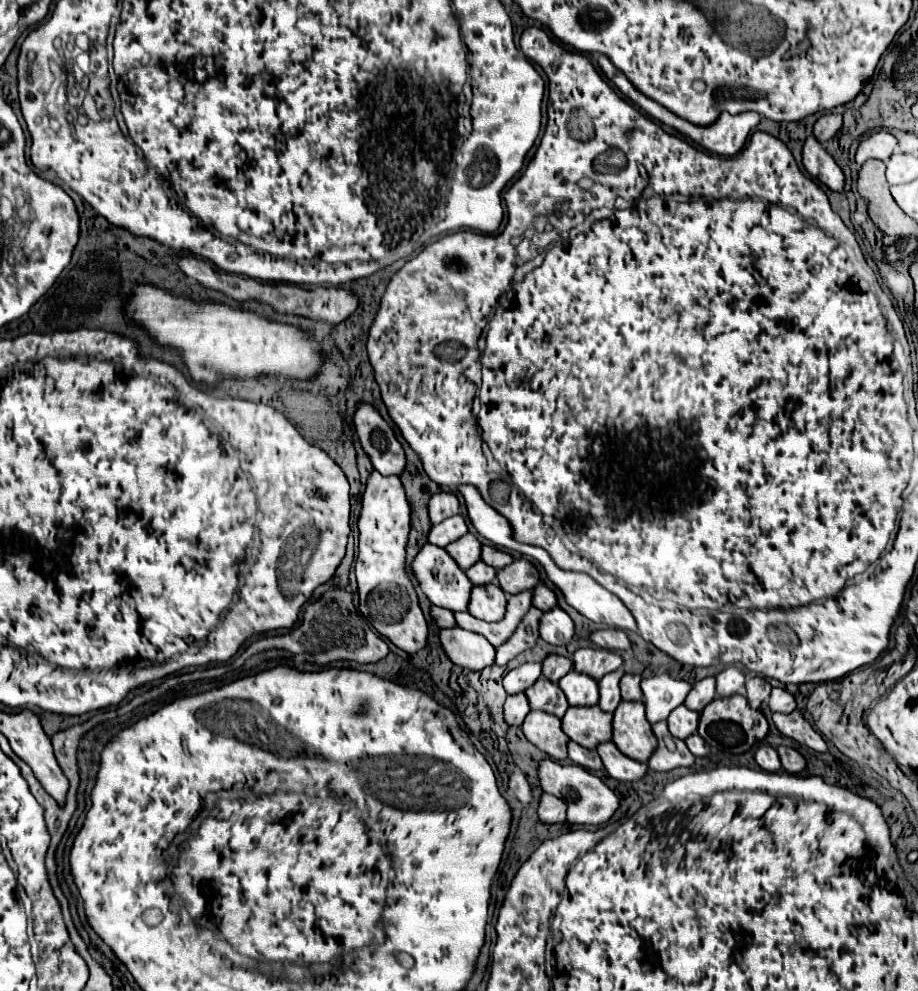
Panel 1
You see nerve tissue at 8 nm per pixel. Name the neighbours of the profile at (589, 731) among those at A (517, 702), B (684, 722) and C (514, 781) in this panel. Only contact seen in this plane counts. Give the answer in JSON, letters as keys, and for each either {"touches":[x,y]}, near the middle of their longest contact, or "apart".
{"A":"apart","B":"apart","C":"apart"}

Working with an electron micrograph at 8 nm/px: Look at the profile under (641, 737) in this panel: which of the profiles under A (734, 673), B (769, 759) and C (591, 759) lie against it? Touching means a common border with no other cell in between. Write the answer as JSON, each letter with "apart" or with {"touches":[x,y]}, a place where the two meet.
{"A":"apart","B":"apart","C":"apart"}

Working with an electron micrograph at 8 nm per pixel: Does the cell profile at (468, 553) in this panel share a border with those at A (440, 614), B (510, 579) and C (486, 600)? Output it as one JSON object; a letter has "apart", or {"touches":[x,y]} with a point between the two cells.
{"A":"apart","B":"apart","C":"apart"}

